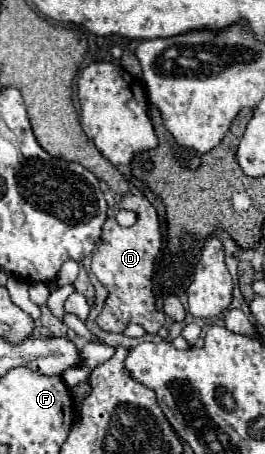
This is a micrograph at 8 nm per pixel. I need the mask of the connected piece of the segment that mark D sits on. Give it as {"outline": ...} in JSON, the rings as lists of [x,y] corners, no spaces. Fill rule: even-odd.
{"outline":[[[123,195],[119,201],[119,209],[135,211],[137,223],[133,227],[119,227],[115,219],[107,219],[103,225],[103,235],[97,251],[93,253],[91,271],[101,281],[101,285],[109,291],[101,315],[95,319],[103,331],[123,333],[129,323],[141,325],[149,335],[157,335],[157,331],[165,323],[165,313],[157,311],[155,297],[151,291],[151,275],[155,259],[161,250],[160,222],[155,207],[143,195]]]}

